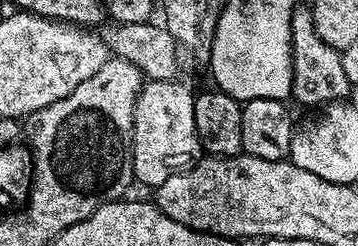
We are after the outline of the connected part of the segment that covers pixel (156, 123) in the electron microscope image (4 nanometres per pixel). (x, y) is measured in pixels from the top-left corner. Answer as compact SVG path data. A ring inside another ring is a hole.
M167 78L157 82L145 81L136 97L134 108L134 132L132 133L132 177L137 183L155 188L176 174L191 170L202 158L202 147L198 140L198 128L194 128L194 100L196 94L180 80Z

